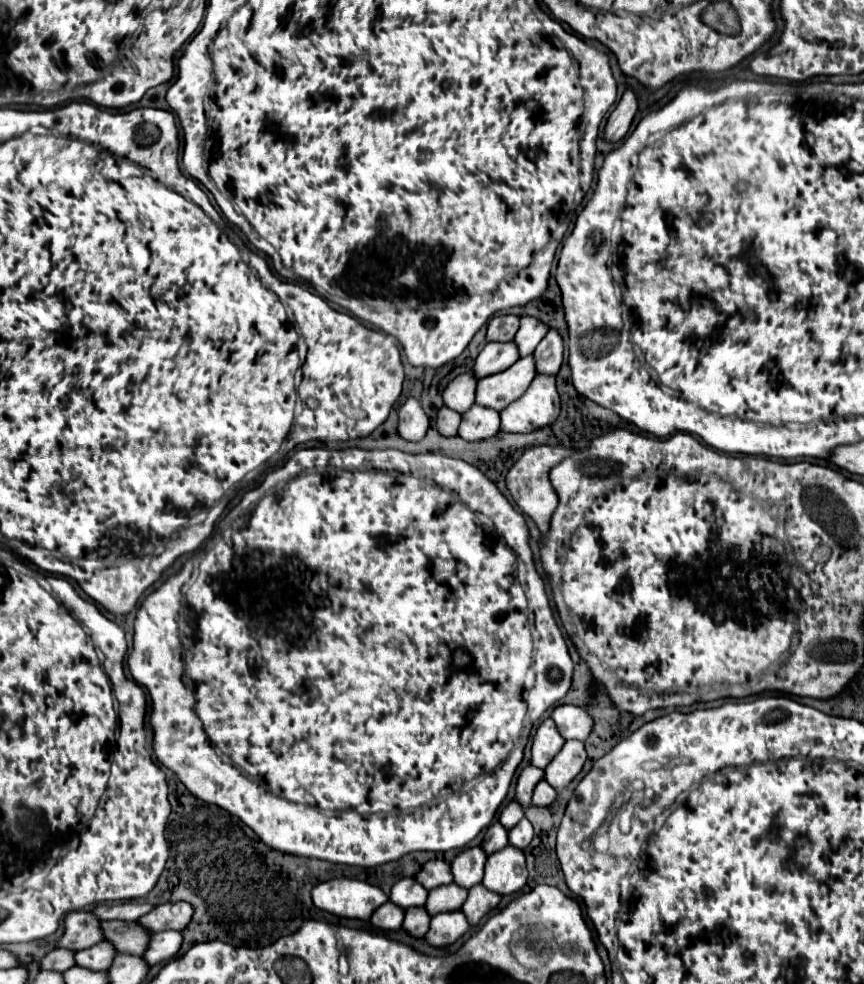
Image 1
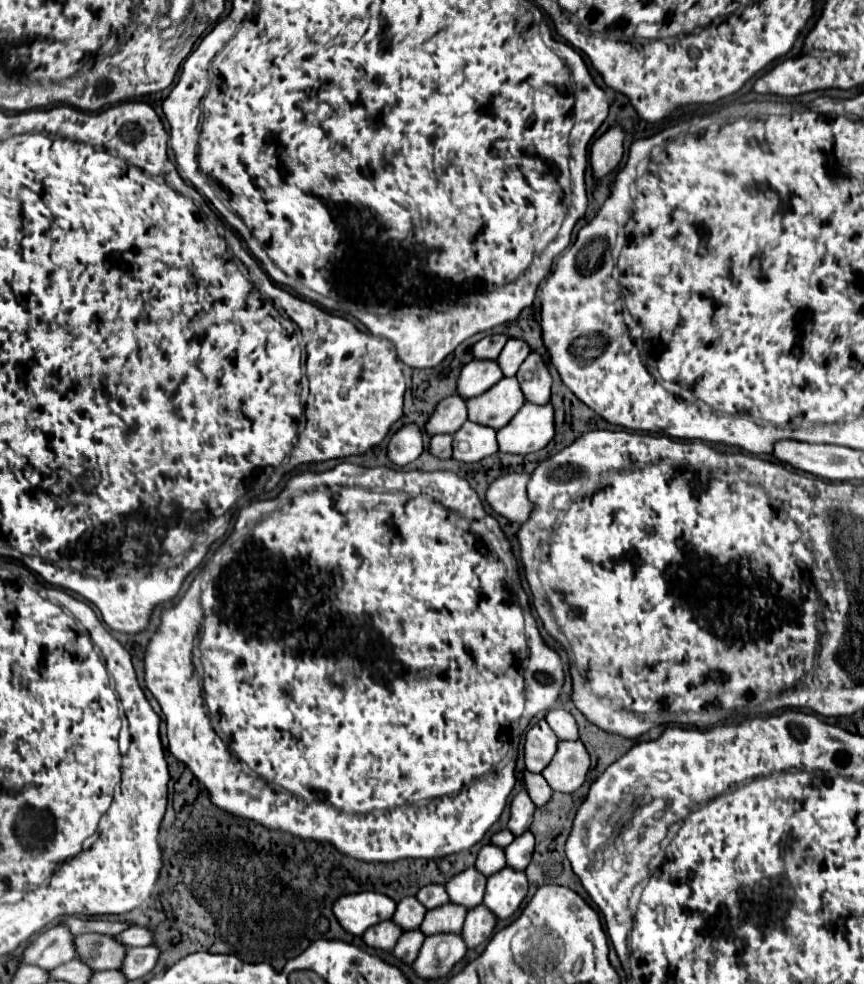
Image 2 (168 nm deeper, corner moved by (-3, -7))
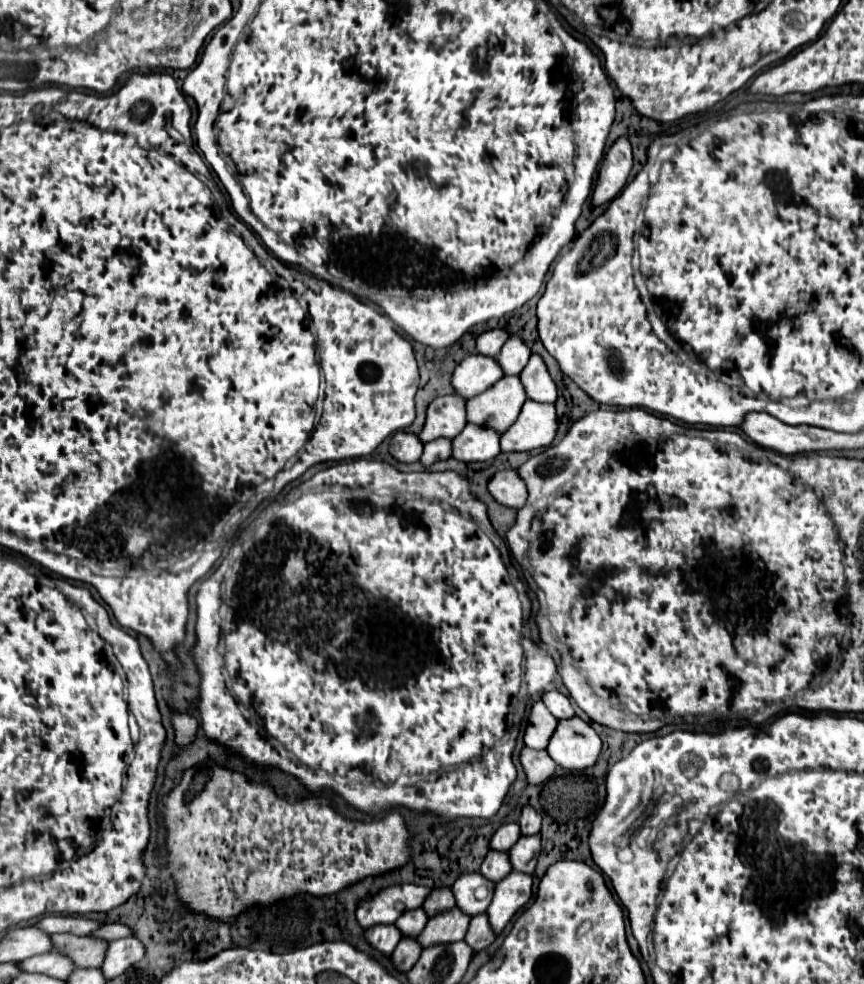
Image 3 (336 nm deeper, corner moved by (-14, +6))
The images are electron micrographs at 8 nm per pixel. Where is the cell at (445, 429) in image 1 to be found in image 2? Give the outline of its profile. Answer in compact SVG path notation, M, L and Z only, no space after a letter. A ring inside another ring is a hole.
M439 434L439 436L433 436L431 438L431 444L429 444L429 454L445 460L445 458L451 458L451 440L453 436L449 434Z

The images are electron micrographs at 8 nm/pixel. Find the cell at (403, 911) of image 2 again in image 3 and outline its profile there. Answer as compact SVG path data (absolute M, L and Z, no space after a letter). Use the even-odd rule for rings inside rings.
M416 907L414 911L404 911L398 921L396 927L404 933L404 935L420 935L420 931L424 929L428 921L428 915L424 911L424 907Z

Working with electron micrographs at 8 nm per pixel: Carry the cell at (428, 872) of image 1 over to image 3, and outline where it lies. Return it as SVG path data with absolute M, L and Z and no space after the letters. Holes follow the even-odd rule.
M436 887L426 903L424 903L424 909L428 911L428 917L432 917L434 913L438 911L446 911L446 909L452 909L452 905L456 905L456 899L454 899L454 893L450 887Z

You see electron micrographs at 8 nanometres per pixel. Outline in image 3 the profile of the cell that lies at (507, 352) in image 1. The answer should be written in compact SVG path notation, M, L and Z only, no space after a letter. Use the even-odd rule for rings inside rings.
M470 355L466 357L452 373L452 385L456 393L464 399L480 395L488 387L492 387L498 379L502 379L502 367L498 367L496 357L488 355Z

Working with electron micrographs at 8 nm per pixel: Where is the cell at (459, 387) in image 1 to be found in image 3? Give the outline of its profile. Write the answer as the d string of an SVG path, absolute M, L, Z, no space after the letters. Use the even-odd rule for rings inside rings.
M456 395L436 397L428 405L428 421L420 433L420 439L424 443L438 437L454 439L466 423L466 399L458 399Z

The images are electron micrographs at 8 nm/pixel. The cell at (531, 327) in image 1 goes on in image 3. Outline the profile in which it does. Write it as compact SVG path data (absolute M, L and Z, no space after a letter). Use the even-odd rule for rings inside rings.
M510 335L498 355L498 363L504 371L504 375L520 375L522 367L526 367L526 363L528 363L530 355L532 355L530 347L526 347L526 343L522 339L518 339L518 335Z

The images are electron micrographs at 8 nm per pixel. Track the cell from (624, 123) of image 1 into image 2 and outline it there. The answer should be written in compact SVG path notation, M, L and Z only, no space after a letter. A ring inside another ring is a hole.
M621 126L609 128L601 138L597 138L591 146L591 170L593 178L599 182L611 172L617 170L621 158L623 158L623 138L625 132Z

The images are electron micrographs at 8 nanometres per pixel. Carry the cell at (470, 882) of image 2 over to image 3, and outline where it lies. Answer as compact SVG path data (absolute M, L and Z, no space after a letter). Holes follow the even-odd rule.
M464 873L460 875L454 885L452 885L456 905L468 913L468 915L478 915L488 909L492 901L492 891L494 891L494 881L486 879L482 873Z

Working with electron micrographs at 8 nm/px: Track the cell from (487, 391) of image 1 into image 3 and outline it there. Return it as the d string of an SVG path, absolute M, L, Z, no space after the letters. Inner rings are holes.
M506 375L498 383L494 383L494 387L490 387L490 391L486 391L474 399L468 399L468 403L466 403L468 421L476 423L476 425L492 427L492 429L504 433L516 421L524 401L526 401L526 389L522 389L522 381L518 379L518 375Z

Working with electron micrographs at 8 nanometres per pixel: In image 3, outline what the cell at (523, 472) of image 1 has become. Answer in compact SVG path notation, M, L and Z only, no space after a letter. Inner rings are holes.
M516 469L498 471L488 483L488 491L500 505L506 507L520 509L526 503L526 483L522 483Z

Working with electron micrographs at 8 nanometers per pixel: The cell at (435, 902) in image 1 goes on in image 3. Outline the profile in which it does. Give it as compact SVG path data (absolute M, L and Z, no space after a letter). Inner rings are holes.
M452 907L444 913L436 913L424 927L422 935L418 937L422 947L434 945L434 943L454 943L464 939L470 923L470 915L462 915L458 907Z

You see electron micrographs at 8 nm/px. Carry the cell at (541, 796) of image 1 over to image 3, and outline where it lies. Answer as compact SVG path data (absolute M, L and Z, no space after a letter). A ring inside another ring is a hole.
M524 747L520 753L520 761L524 765L526 777L530 785L544 785L556 775L556 763L550 759L546 751L536 751L530 747Z

